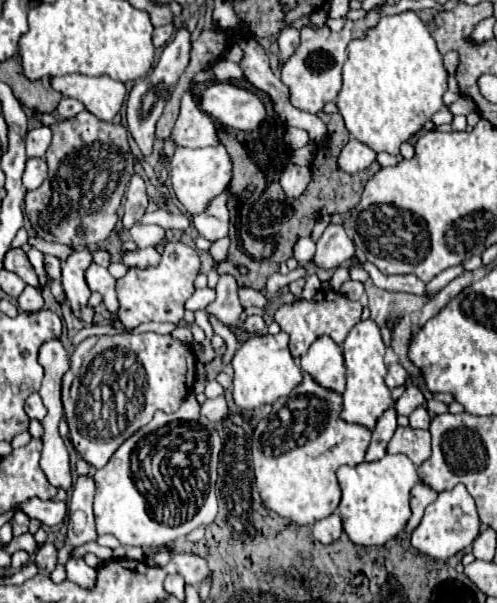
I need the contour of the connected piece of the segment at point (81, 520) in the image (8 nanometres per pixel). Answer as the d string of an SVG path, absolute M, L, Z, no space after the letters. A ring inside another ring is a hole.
M90 474L78 476L78 480L74 484L72 500L70 500L70 524L68 524L70 538L66 538L62 550L58 552L60 564L66 564L66 560L70 558L74 548L78 548L90 540L96 540L94 514L92 514L94 494L96 494L94 478Z

